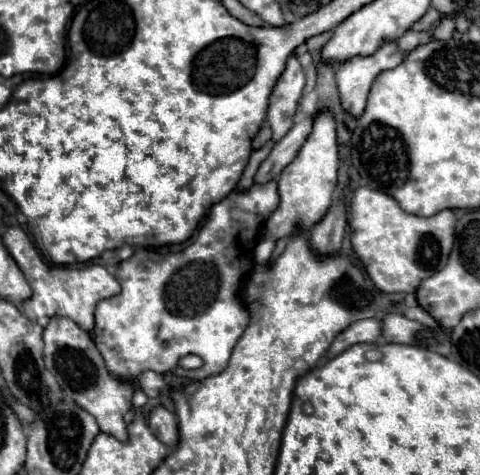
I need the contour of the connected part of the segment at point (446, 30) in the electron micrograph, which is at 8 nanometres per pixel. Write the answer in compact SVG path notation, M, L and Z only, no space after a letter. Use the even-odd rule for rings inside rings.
M444 16L444 18L438 22L438 26L432 30L432 38L434 38L434 40L448 40L448 38L452 38L454 26L456 26L456 24L452 22L452 18Z

